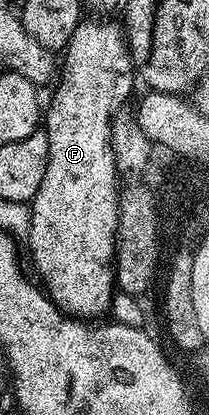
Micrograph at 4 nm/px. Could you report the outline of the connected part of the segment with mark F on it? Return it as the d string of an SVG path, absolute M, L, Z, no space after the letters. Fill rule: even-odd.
M84 18L77 25L77 29L72 33L71 39L67 42L65 56L67 55L67 72L63 75L63 80L59 83L59 88L55 91L55 96L51 99L51 104L45 107L45 130L49 141L49 161L45 169L45 177L41 181L41 189L37 189L34 199L29 204L31 212L31 228L25 233L31 245L31 259L35 262L37 270L43 274L43 279L47 282L45 286L46 294L52 303L60 311L71 317L103 317L108 314L113 303L113 296L116 294L116 240L119 233L119 197L120 176L115 170L115 154L111 144L111 121L112 118L120 114L123 102L131 95L131 90L137 84L137 68L131 61L131 48L128 47L125 38L125 31L118 22L110 23L107 19L87 19Z

